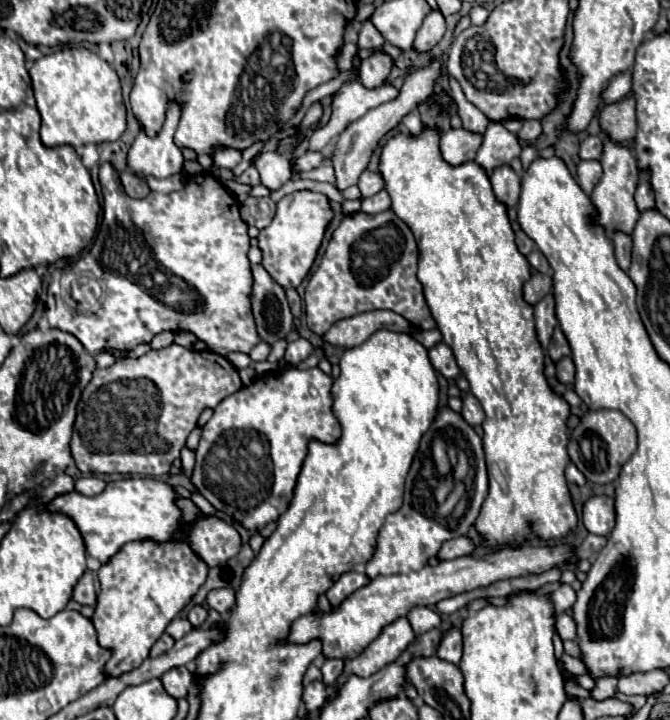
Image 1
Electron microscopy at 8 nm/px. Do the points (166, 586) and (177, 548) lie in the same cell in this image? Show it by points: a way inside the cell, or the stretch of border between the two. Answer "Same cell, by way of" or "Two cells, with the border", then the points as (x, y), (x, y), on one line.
Same cell, by way of (161, 566)

